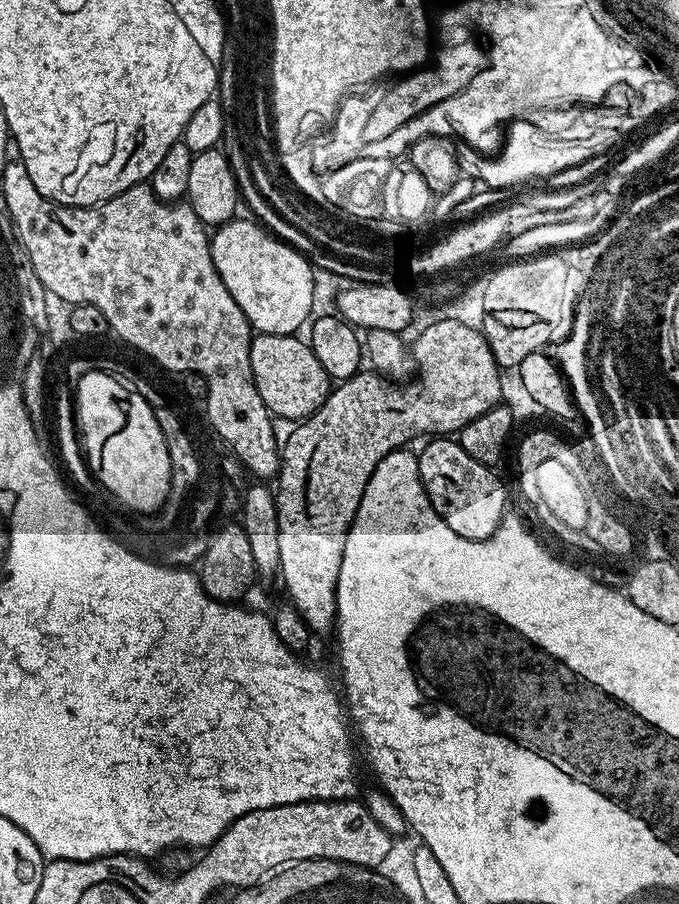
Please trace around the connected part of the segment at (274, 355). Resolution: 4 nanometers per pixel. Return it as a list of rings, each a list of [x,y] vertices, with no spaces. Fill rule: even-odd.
[[[257,333],[252,340],[250,352],[251,374],[255,388],[261,395],[273,417],[295,422],[308,419],[332,389],[332,379],[322,369],[311,345],[297,335],[266,335]]]

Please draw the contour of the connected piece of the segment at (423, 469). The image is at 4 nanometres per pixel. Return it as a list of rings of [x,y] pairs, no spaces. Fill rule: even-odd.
[[[431,437],[417,453],[419,478],[434,510],[454,533],[471,540],[492,536],[506,515],[508,494],[501,478],[489,465],[466,453],[457,439]]]

